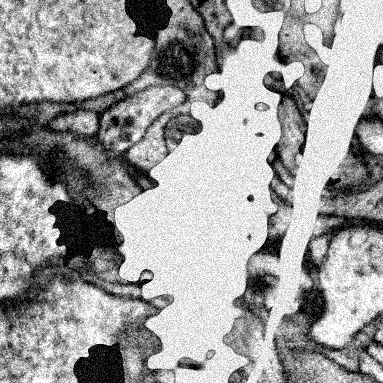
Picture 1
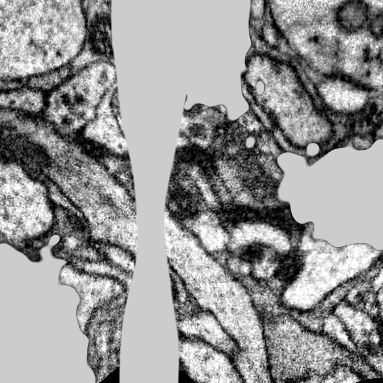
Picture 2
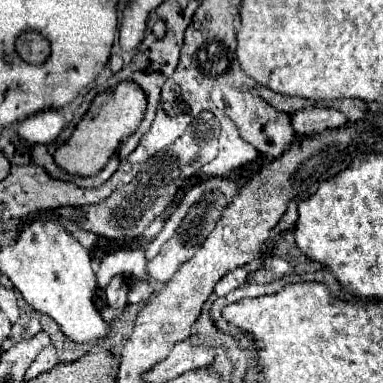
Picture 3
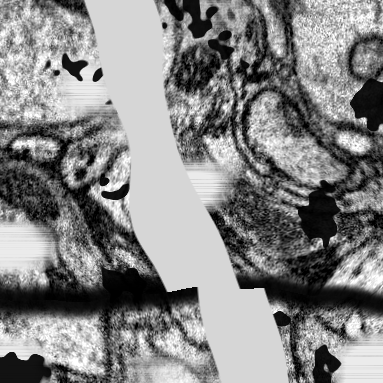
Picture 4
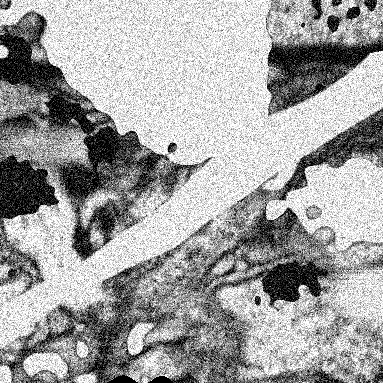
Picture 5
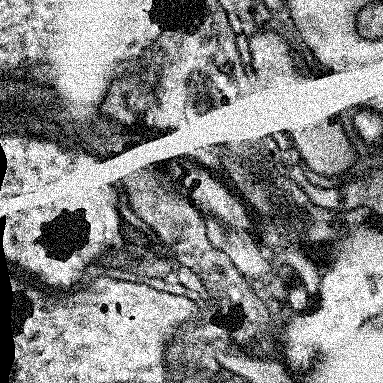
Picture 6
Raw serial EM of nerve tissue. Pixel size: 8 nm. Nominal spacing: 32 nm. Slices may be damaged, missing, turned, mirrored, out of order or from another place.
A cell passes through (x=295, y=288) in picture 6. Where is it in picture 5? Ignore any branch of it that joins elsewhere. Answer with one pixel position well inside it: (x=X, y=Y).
(x=96, y=240)

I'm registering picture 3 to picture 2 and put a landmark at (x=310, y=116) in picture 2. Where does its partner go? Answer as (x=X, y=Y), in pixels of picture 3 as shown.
(x=76, y=146)

